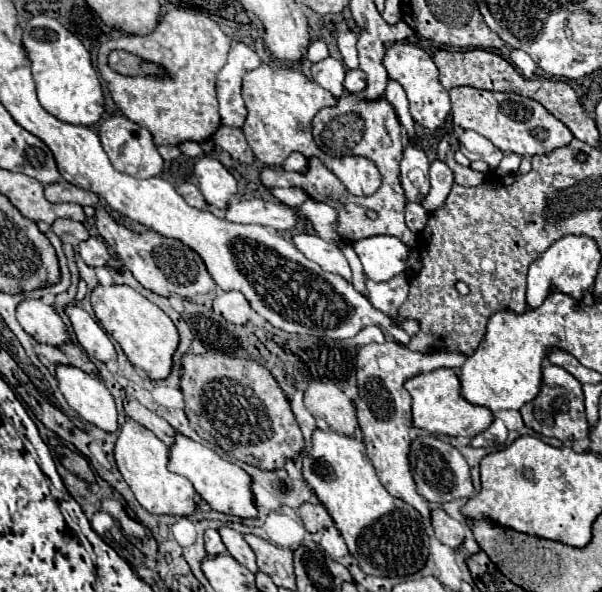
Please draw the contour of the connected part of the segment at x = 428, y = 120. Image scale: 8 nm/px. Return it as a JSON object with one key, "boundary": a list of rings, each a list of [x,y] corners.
{"boundary":[[[396,42],[396,44],[386,48],[382,64],[388,70],[388,76],[404,88],[408,102],[410,102],[412,118],[424,128],[430,128],[430,130],[438,128],[446,120],[452,104],[450,104],[448,90],[438,80],[438,68],[436,68],[432,56],[424,48],[420,48],[418,44]]]}

